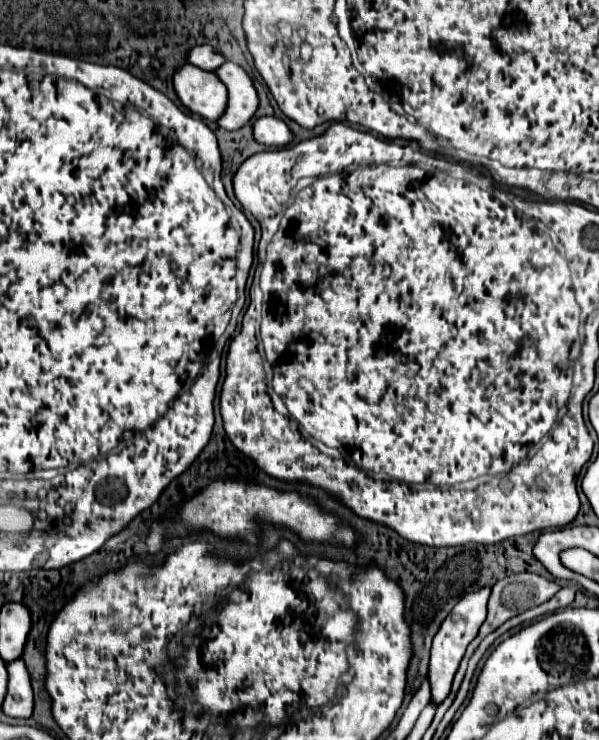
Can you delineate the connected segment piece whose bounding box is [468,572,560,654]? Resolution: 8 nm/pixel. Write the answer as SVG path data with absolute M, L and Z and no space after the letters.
M530 572L512 574L512 576L508 576L508 578L498 580L498 582L492 586L492 594L490 594L490 600L488 600L488 616L486 616L486 620L484 620L484 624L482 624L482 628L480 628L480 632L478 632L478 636L476 636L476 640L468 646L468 654L472 654L472 652L476 650L478 642L480 642L484 636L488 636L492 630L496 630L498 626L502 626L506 620L510 620L510 618L514 618L514 616L518 616L518 614L522 614L522 612L534 608L534 606L544 604L544 602L550 600L558 590L560 590L560 584L556 584L554 580L546 580L546 578L542 578L542 576L538 576L538 574L530 574Z

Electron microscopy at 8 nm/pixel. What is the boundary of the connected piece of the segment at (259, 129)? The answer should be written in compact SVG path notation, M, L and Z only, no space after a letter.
M262 116L254 122L252 126L256 142L270 146L270 148L280 148L286 146L292 140L290 128L276 116Z

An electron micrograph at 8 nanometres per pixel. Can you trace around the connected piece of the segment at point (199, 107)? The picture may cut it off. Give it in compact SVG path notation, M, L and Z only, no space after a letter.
M184 64L172 76L174 90L180 102L194 114L218 120L226 108L228 92L214 72L200 70L192 64Z

